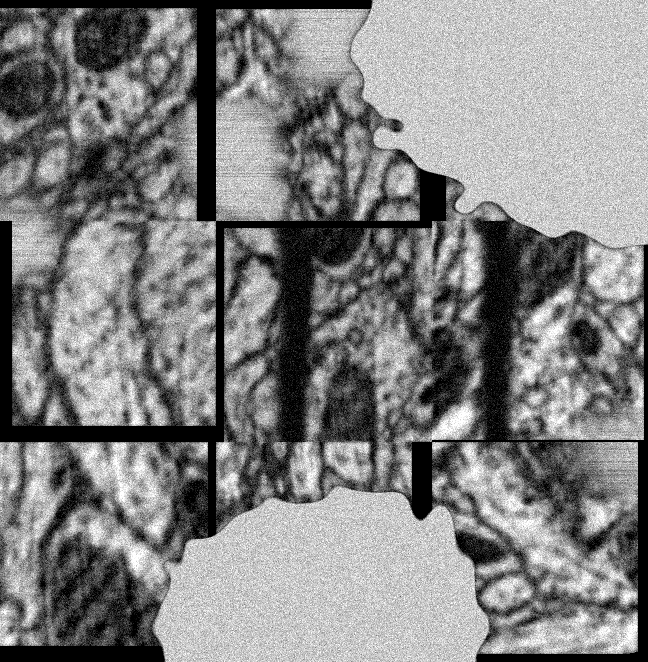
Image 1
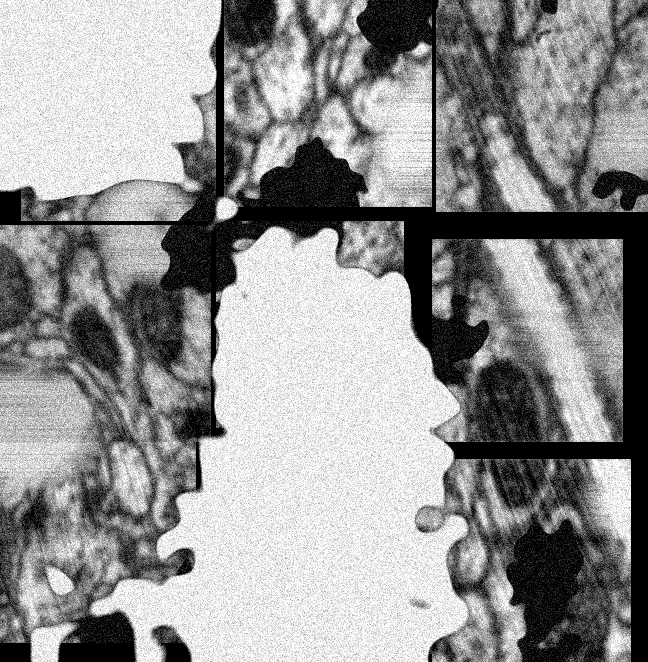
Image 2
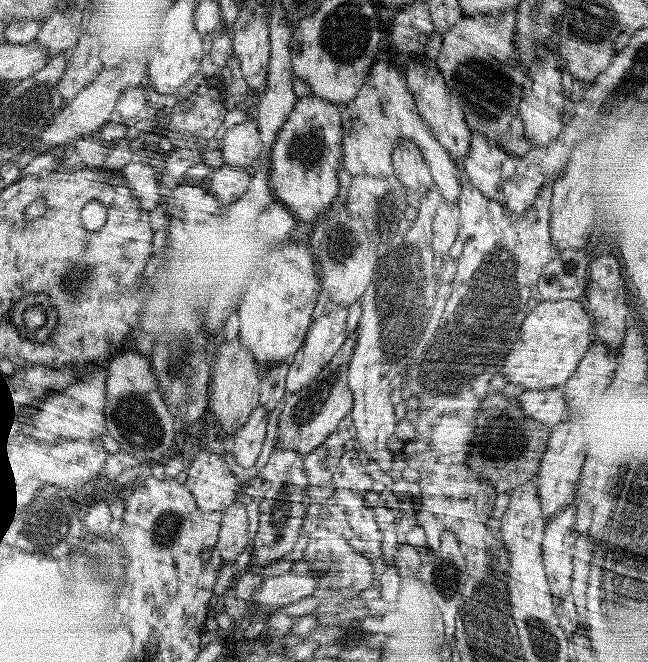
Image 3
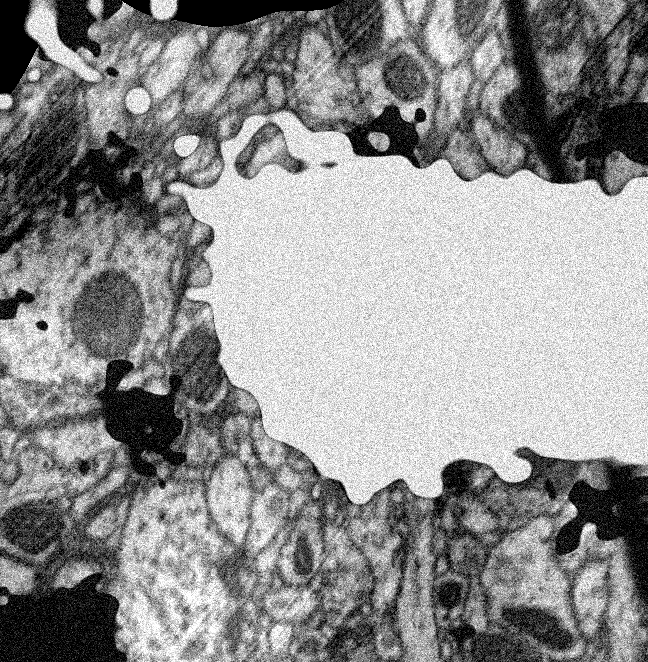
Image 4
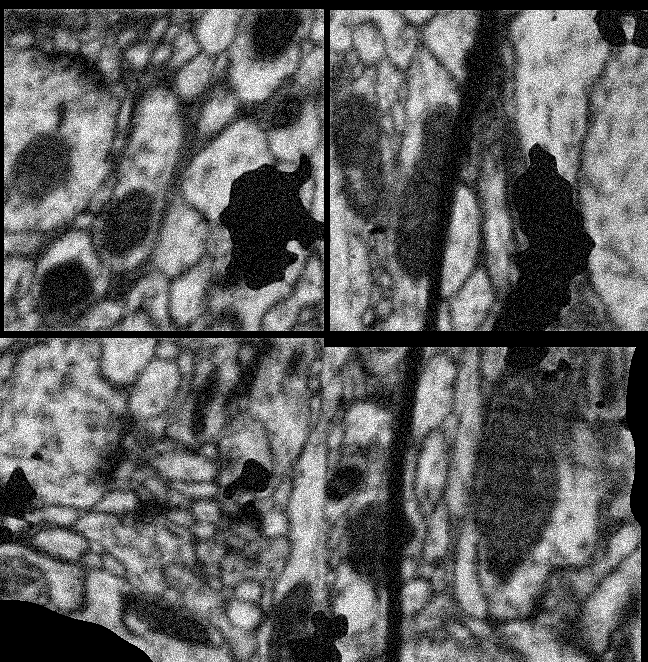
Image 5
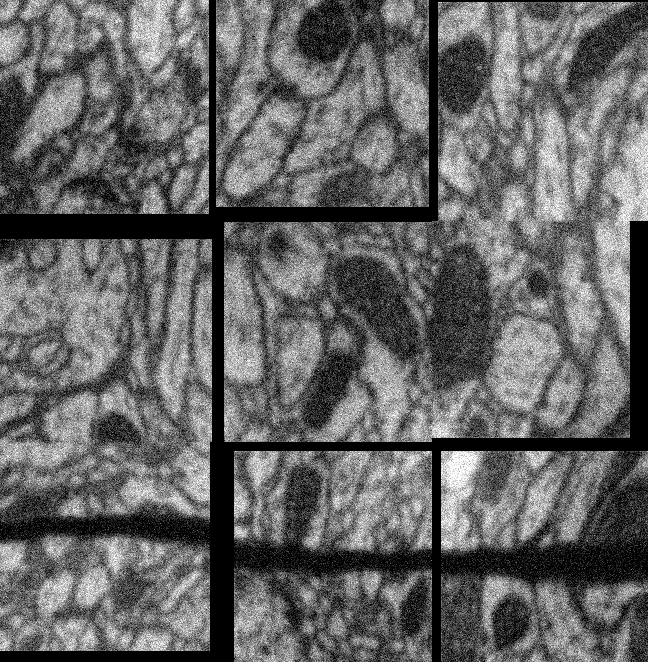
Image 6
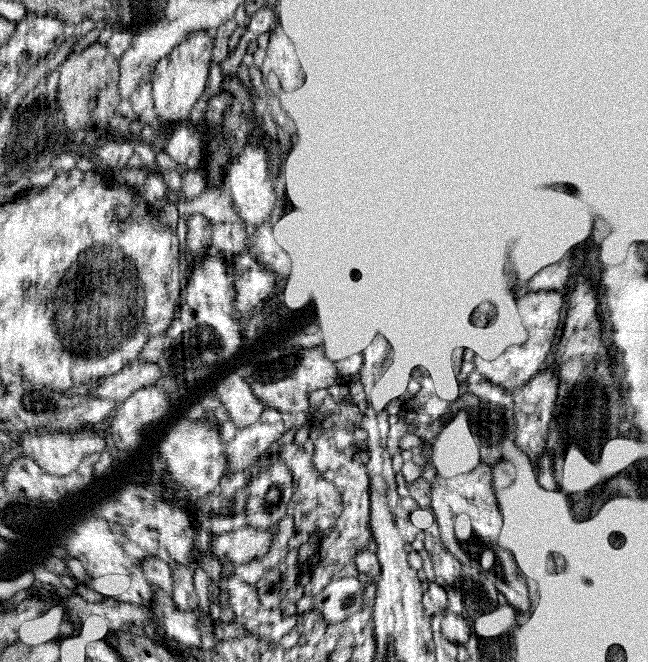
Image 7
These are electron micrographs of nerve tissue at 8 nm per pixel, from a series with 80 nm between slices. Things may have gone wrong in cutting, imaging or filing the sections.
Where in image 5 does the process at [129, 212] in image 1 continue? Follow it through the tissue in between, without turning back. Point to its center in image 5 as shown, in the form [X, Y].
[63, 542]

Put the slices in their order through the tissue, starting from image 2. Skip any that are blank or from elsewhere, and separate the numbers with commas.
2, 7, 4, 5, 3, 6, 1

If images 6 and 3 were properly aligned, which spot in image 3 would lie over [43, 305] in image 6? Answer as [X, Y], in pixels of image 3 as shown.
[32, 263]

